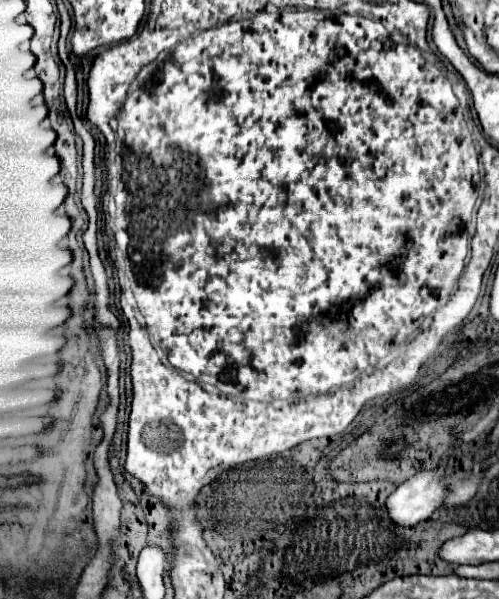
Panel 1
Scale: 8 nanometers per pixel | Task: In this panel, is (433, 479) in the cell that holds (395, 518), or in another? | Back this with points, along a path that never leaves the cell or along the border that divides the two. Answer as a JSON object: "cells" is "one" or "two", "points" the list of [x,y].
{"cells":"one","points":[[426,493]]}

